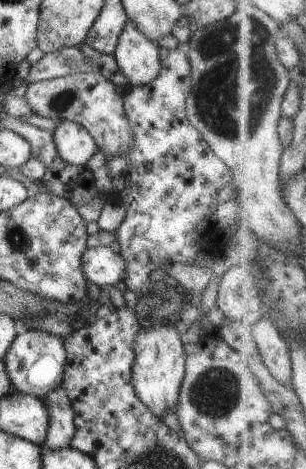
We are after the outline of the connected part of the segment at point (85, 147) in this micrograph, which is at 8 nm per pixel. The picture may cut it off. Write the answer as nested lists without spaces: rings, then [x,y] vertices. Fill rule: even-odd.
[[[57,121],[53,135],[60,157],[69,165],[86,166],[89,158],[98,151],[94,137],[77,122]]]

